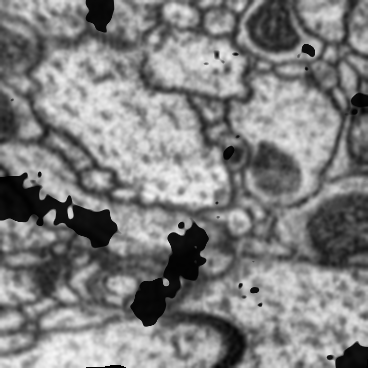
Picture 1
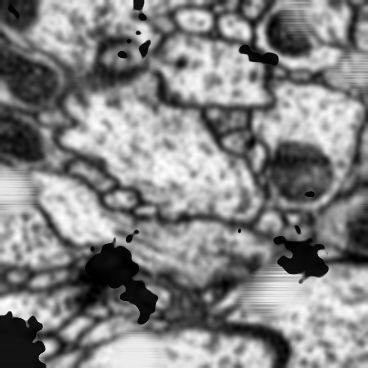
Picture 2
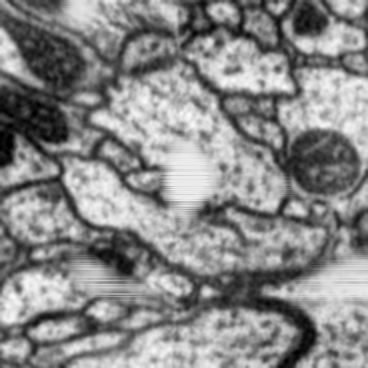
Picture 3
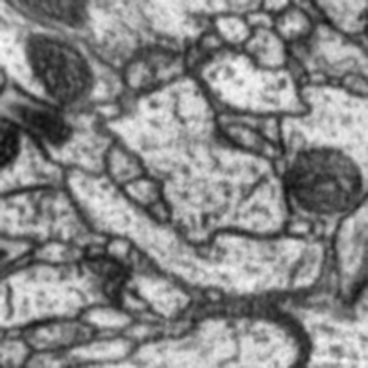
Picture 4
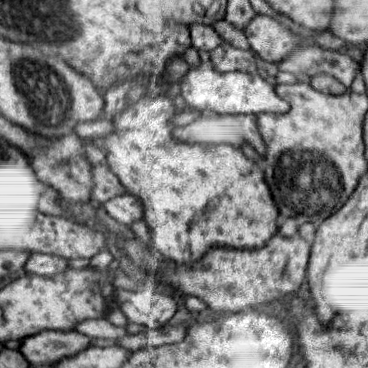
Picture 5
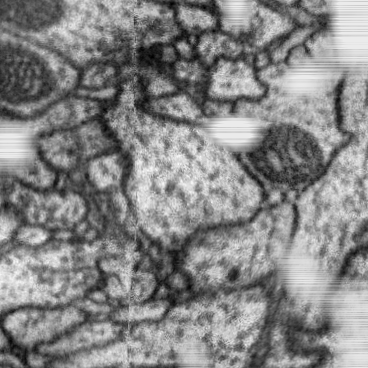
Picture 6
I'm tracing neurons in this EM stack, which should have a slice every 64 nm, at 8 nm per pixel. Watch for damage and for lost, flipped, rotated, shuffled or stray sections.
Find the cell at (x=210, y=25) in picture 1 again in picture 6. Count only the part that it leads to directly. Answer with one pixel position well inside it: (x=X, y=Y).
(x=212, y=45)

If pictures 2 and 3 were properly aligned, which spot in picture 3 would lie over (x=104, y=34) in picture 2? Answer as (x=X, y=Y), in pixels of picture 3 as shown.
(x=131, y=14)

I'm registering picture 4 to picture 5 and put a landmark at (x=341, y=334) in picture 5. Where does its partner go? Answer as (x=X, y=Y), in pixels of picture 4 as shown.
(x=355, y=340)

